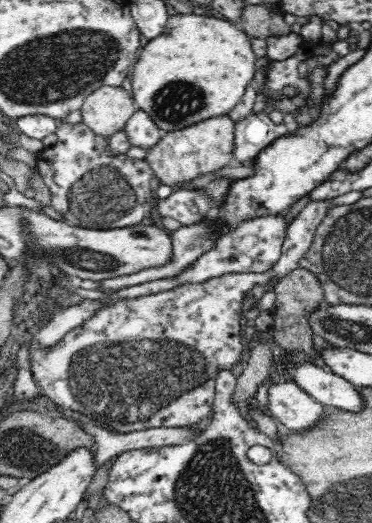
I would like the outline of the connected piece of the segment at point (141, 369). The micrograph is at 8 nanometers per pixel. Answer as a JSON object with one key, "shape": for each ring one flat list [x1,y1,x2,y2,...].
{"shape":[[331,199,310,201,288,225,286,239,283,243,283,250,279,261,265,273,229,273,219,277,208,279,203,283,184,283,183,285,171,288,169,291,155,292,149,295,140,295,139,298,121,298,111,304,103,304,96,314,91,316,82,326,69,330,55,345,41,346,36,337,29,344,29,359,31,364,31,373,33,381,36,383,39,391,54,401,59,408,68,414,77,415,87,420,95,421,99,424,106,424,107,429,115,432,131,433,144,429,153,429,156,427,188,427,197,423,202,417,205,417,214,407,214,397,216,394,216,377,219,370,230,370,238,360,241,359,243,345,241,336,243,335,244,319,242,311,242,301,245,295,251,289,261,284,267,289,277,279,287,275,298,267,298,261,305,252,309,251,313,236,321,220,327,215,331,207]]}

